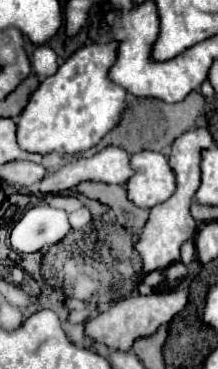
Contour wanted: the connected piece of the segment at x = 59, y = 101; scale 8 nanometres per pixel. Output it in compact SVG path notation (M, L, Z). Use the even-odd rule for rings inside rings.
M118 42L78 48L58 66L56 74L40 82L16 120L16 136L22 150L76 154L96 146L114 128L122 106L126 106L126 90L108 78L108 70L116 60L116 48Z

